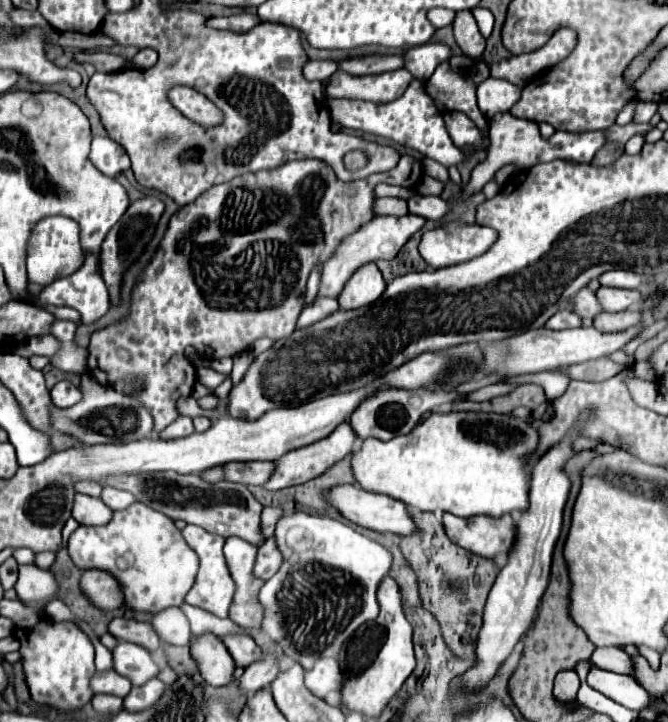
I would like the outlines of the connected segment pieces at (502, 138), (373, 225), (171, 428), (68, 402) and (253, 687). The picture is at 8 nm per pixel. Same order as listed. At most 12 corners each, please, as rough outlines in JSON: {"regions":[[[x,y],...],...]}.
{"regions":[[[511,114],[489,120],[487,160],[467,194],[481,190],[505,164],[539,162],[589,164],[603,132],[539,134]],[[375,216],[323,264],[321,296],[337,298],[351,274],[393,260],[425,220]],[[179,414],[165,430],[159,432],[161,440],[193,434],[189,416]],[[69,380],[51,388],[51,400],[59,408],[69,408],[83,398]],[[263,654],[239,678],[241,694],[251,696],[277,678],[277,662]]]}

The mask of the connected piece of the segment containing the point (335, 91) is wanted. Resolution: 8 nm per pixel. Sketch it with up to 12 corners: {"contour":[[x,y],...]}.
{"contour":[[395,70],[355,78],[335,72],[327,98],[391,102],[413,76]]}

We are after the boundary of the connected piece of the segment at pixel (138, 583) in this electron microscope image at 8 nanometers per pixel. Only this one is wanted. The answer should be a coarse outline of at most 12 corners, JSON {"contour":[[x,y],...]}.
{"contour":[[141,502],[79,526],[77,568],[119,578],[125,608],[181,606],[197,554]]}

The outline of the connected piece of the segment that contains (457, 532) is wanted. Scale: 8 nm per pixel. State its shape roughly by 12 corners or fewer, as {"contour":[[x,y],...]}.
{"contour":[[445,512],[451,542],[485,558],[509,552],[515,526],[503,518]]}

